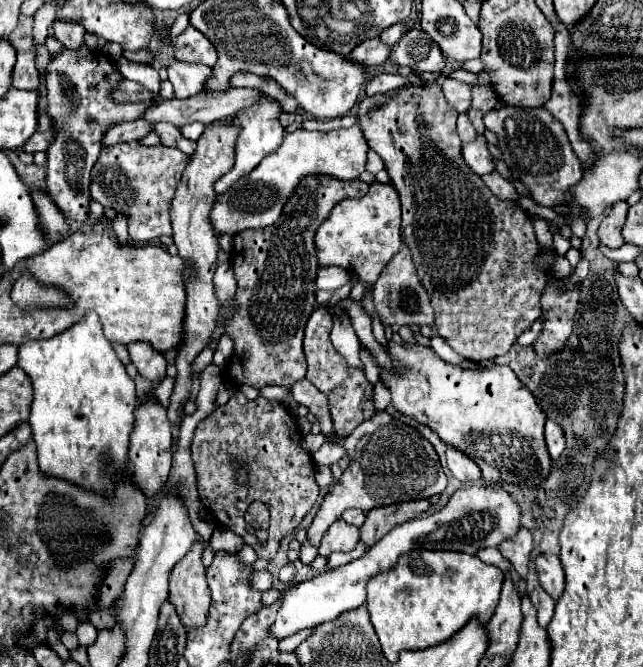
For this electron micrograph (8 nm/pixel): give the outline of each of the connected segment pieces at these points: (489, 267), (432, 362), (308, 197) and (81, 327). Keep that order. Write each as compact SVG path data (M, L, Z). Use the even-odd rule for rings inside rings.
M404 85L400 89L388 91L388 93L376 93L372 97L364 97L358 105L358 123L370 143L370 147L384 159L386 163L386 171L392 179L392 185L396 185L398 193L400 193L400 201L402 201L402 241L410 245L416 269L418 269L418 277L422 281L422 285L426 287L432 307L436 311L434 317L434 327L436 333L462 357L468 361L490 361L494 357L500 357L504 353L508 353L508 349L512 347L512 343L518 339L520 333L524 333L526 329L532 327L532 323L540 317L540 293L544 291L544 285L548 281L548 273L536 267L536 253L538 253L538 241L534 235L534 227L532 221L528 217L526 211L522 211L516 203L512 201L502 201L498 199L480 179L480 175L476 175L464 161L460 149L462 149L462 141L456 133L456 109L452 109L444 95L440 85Z
M388 341L388 357L394 371L378 365L382 383L392 393L392 405L406 417L414 417L422 425L428 425L446 445L464 451L482 471L486 483L514 483L514 485L540 485L550 475L550 457L544 445L544 423L546 415L536 405L536 399L520 383L520 379L508 369L508 365L484 363L480 369L466 369L460 365L446 363L430 347L418 343L396 345Z
M308 177L300 181L300 191L286 201L280 221L266 229L246 229L234 235L232 265L238 281L236 301L240 309L226 327L234 339L234 355L230 361L230 379L234 383L250 383L258 389L264 385L280 385L290 389L306 375L306 359L302 351L304 327L316 309L316 247L314 233L328 217L332 207L346 197L366 195L368 183L340 181L334 177Z
M88 313L84 321L72 325L52 339L22 343L18 347L18 367L26 371L34 385L30 425L40 471L46 477L64 477L66 481L78 483L86 489L96 489L98 493L112 489L112 485L124 477L124 469L130 461L128 445L134 429L134 409L138 407L138 397L134 391L134 381L128 377L124 365L116 357L112 343L102 333L98 315Z

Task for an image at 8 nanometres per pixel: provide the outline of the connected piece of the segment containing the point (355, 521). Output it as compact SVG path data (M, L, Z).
M348 509L348 511L342 513L342 519L344 519L346 523L354 525L354 527L362 527L364 521L366 521L366 515L364 515L364 511L360 511L360 509Z

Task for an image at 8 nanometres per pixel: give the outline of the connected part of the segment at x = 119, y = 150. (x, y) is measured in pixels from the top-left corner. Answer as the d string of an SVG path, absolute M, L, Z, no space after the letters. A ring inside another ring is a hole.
M138 141L104 145L96 165L92 167L90 195L100 201L104 207L112 207L118 213L128 215L130 239L138 243L148 243L162 235L170 237L170 203L178 187L178 179L184 173L190 157L178 149L164 145L144 147Z

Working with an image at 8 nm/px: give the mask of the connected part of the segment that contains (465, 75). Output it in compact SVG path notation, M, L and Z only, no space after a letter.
M458 69L448 75L446 78L456 79L465 83L470 83L476 85L478 83L478 75L472 72L465 71L463 69Z

